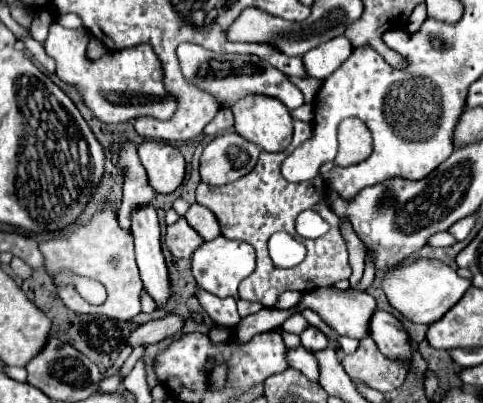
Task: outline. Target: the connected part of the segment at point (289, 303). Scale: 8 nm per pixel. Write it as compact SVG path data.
M285 291L279 298L277 298L277 304L273 308L277 310L289 310L293 306L297 306L301 300L301 294L297 291Z

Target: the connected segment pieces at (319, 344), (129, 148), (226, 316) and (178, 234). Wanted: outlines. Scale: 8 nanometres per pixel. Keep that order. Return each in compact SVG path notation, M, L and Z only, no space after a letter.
M307 326L301 334L301 344L307 348L307 350L321 350L321 348L327 348L329 346L329 340L327 336L315 328L315 326Z
M123 140L119 150L119 166L123 168L123 204L119 208L119 226L129 230L129 212L141 204L149 204L155 198L155 192L147 184L147 174L139 158L137 144L133 140Z
M197 288L197 302L201 304L201 308L209 314L209 318L221 326L229 326L235 328L239 324L239 314L237 314L237 306L235 306L235 298L219 298L215 294L209 294L203 288Z
M183 218L167 226L165 246L175 258L191 258L195 248L199 248L201 244L203 244L203 238Z

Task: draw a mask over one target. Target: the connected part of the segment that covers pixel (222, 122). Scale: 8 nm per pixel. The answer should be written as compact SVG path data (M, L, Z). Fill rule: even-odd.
M221 108L219 112L217 112L217 116L205 126L205 134L221 134L221 132L225 132L225 130L229 130L229 128L233 128L233 114L231 114L231 108Z

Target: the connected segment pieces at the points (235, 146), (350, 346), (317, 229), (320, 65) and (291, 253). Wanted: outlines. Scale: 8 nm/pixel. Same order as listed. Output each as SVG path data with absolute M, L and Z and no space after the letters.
M227 132L211 140L199 160L201 182L223 186L239 180L251 172L259 160L259 146L241 138L235 132Z
M339 336L339 338L337 338L337 346L339 346L339 350L341 350L343 354L355 352L357 344L359 344L357 338L349 338L349 336Z
M310 210L301 212L295 226L297 226L297 234L301 238L319 238L329 230L327 223L322 223L322 218L320 218L319 214Z
M343 34L335 36L333 40L327 40L325 44L319 44L317 48L309 50L309 54L303 56L307 74L319 80L325 80L325 76L331 74L351 52L353 52L353 46Z
M275 232L269 238L269 254L273 264L281 268L289 268L305 258L305 246L301 240L293 238L287 232Z

